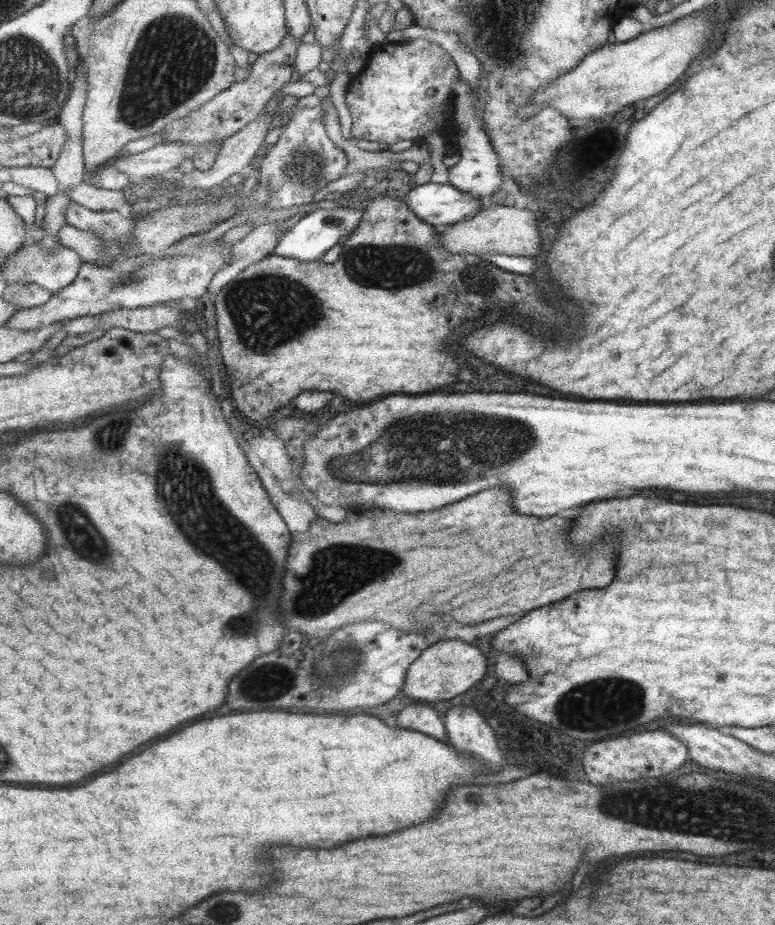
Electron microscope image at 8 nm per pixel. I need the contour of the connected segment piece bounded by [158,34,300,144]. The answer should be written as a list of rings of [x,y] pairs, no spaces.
[[[292,34],[287,35],[282,40],[280,47],[275,48],[272,52],[259,55],[257,60],[253,62],[246,80],[239,81],[238,84],[233,84],[221,94],[214,96],[210,102],[202,106],[201,110],[168,123],[164,129],[160,130],[158,136],[162,136],[166,143],[205,144],[226,140],[235,135],[250,122],[254,122],[267,102],[275,96],[282,86],[289,82],[295,69],[296,50],[299,45]]]

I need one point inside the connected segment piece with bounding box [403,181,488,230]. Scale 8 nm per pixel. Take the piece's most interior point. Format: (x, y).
(439, 205)

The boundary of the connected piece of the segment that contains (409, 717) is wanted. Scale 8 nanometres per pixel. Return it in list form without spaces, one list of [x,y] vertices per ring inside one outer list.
[[[424,704],[406,706],[398,714],[398,726],[426,732],[428,736],[434,736],[436,740],[442,740],[448,744],[449,738],[443,717],[430,706],[424,706]]]

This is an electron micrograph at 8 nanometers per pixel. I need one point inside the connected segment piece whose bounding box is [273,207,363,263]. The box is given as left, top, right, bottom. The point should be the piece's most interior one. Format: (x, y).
(309, 239)

